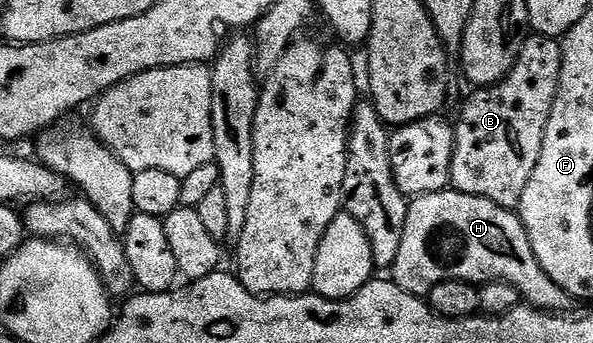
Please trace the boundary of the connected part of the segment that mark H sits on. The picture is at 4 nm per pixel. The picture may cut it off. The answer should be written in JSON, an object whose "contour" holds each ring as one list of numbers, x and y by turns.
{"contour":[[452,187,441,193,425,193,409,201,403,243,399,243,399,255,395,255,391,279,403,291,418,295,428,295,431,287,440,281,506,281,521,292,522,298,535,309,569,315,574,312,575,306,574,297,563,291,563,287,559,287,559,283,555,283,555,279,539,267,539,259,535,259,535,251,531,251,531,239,527,239,527,231,514,210,499,207,491,203,491,199,459,193]]}

